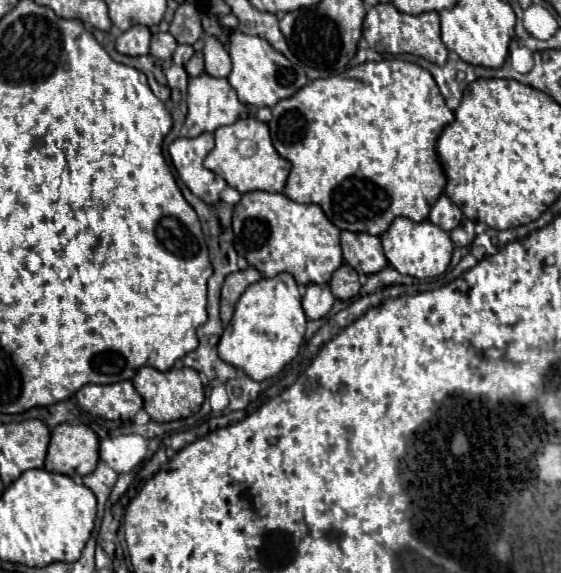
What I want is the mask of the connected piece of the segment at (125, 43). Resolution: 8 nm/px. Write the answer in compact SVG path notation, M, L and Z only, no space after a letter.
M137 24L119 36L115 46L117 46L117 52L121 54L143 56L143 54L149 54L149 40L151 40L149 28Z

